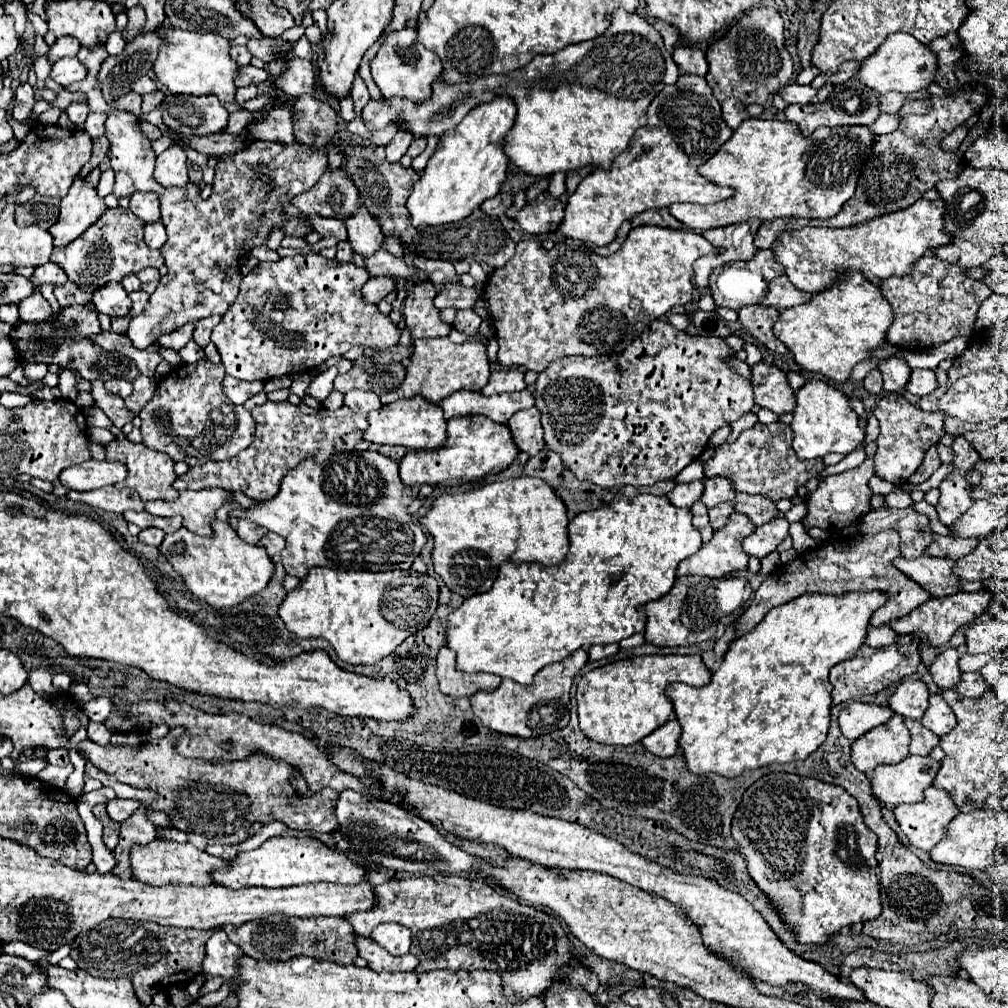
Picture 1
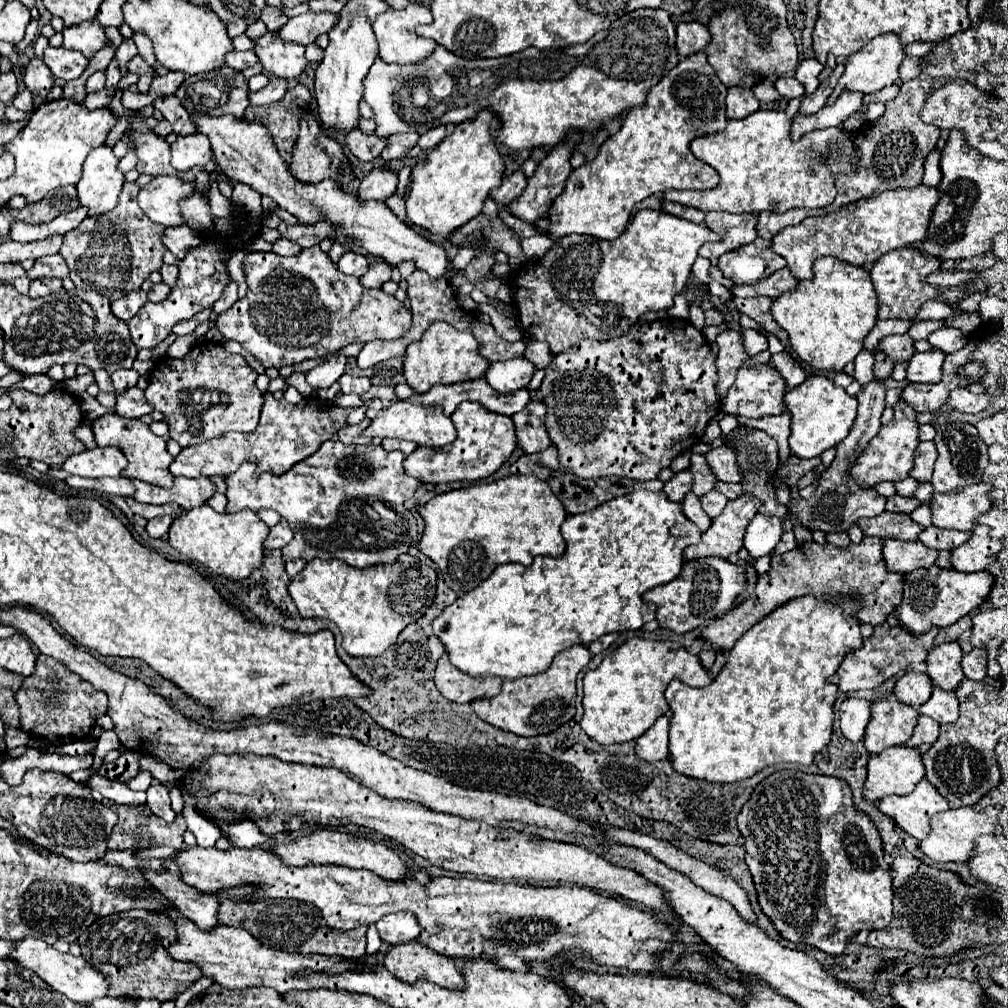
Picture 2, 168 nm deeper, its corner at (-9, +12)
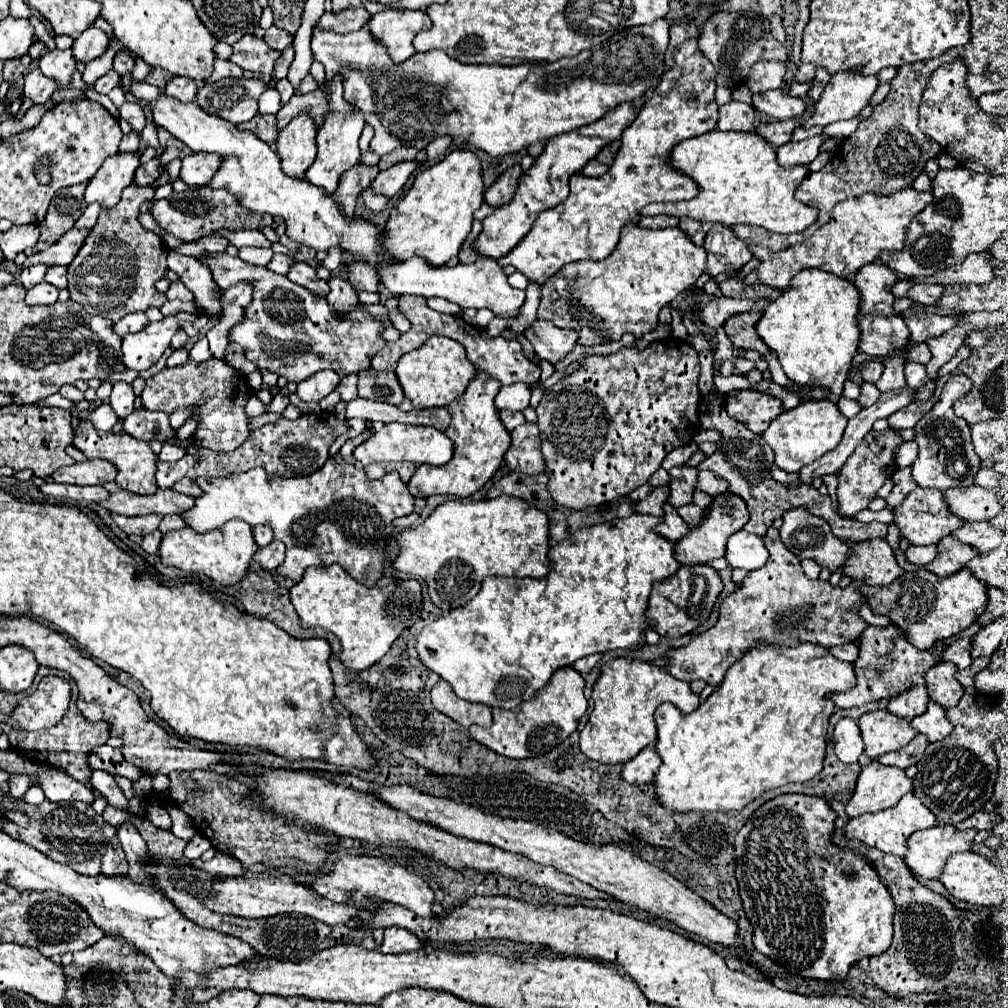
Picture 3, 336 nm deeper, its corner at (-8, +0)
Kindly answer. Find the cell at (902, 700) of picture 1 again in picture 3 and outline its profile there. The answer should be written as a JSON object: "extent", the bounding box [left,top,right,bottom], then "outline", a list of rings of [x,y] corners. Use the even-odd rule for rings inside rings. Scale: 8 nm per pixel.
{"extent":[886,686,928,720],"outline":[[[914,686],[908,692],[904,692],[896,698],[890,698],[890,708],[886,706],[886,710],[890,710],[892,714],[896,714],[900,718],[912,720],[914,716],[918,716],[926,710],[926,704],[928,704],[926,686]]]}

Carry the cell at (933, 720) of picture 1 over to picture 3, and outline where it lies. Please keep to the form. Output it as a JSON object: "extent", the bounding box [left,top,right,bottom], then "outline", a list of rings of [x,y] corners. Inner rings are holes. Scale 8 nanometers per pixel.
{"extent":[910,702,952,742],"outline":[[[928,702],[928,710],[916,718],[912,718],[910,726],[924,734],[928,738],[928,742],[938,742],[938,740],[944,740],[950,732],[952,732],[952,724],[948,722],[946,710],[934,702]]]}

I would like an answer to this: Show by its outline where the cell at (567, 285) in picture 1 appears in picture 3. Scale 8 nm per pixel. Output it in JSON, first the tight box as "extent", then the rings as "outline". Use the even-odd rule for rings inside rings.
{"extent":[538,224,706,346],"outline":[[[626,224],[622,228],[622,236],[614,252],[598,262],[582,260],[578,264],[568,264],[562,268],[562,272],[554,274],[544,286],[542,286],[542,300],[538,306],[538,318],[540,320],[568,320],[568,308],[586,310],[592,318],[584,318],[578,326],[582,346],[596,346],[604,344],[608,340],[620,340],[622,334],[634,334],[640,338],[642,334],[648,334],[656,330],[658,312],[670,304],[678,294],[690,290],[700,274],[706,270],[706,252],[704,248],[698,248],[686,240],[686,234],[680,228],[666,228],[666,230],[648,230],[640,228],[636,224]]]}

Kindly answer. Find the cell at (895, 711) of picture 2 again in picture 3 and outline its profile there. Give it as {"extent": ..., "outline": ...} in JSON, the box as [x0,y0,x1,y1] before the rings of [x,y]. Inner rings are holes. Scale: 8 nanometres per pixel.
{"extent":[858,710,916,760],"outline":[[[886,710],[862,714],[858,726],[866,744],[864,754],[868,754],[872,760],[886,752],[904,748],[916,736],[914,728],[910,728],[910,722],[906,718],[894,716]]]}

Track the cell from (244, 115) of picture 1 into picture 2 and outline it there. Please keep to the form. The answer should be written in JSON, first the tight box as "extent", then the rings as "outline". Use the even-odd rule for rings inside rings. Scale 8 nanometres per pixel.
{"extent":[249,78,287,106],"outline":[[[271,78],[271,82],[263,90],[249,94],[249,104],[251,106],[271,104],[271,102],[279,100],[285,92],[287,92],[287,82],[285,80],[279,80],[279,78]]]}

